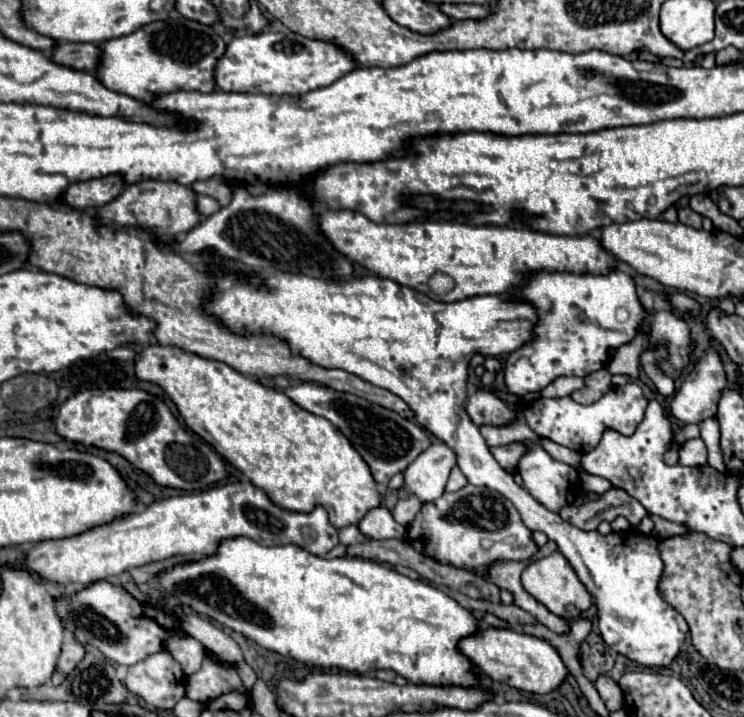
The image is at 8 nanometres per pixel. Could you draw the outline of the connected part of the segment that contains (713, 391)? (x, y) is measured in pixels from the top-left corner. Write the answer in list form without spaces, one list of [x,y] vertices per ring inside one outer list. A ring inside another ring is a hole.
[[[709,349],[695,363],[691,373],[683,377],[683,383],[671,401],[671,413],[683,423],[701,423],[703,419],[715,417],[719,393],[727,385],[721,357]]]

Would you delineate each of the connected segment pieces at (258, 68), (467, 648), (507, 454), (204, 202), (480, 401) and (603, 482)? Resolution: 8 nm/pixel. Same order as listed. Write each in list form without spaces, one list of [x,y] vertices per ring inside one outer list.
[[[273,21],[273,25],[267,27],[265,31],[255,33],[255,35],[247,35],[241,39],[235,37],[227,45],[223,57],[215,65],[215,85],[221,91],[265,93],[265,95],[299,95],[299,93],[307,93],[307,91],[331,85],[339,77],[349,73],[353,67],[355,67],[353,59],[345,51],[341,51],[339,47],[335,47],[331,43],[323,43],[323,41],[311,41],[299,33],[293,33],[283,23]]]
[[[481,629],[475,635],[461,639],[459,649],[473,661],[477,671],[481,671],[483,675],[529,693],[551,693],[559,689],[569,675],[569,669],[563,665],[563,659],[549,641],[517,633],[513,629]]]
[[[517,441],[517,443],[503,445],[503,447],[489,447],[489,449],[491,449],[491,455],[495,457],[495,461],[497,461],[501,467],[505,467],[507,471],[513,471],[513,469],[515,469],[519,457],[521,457],[523,451],[525,451],[523,443],[519,443],[519,441]]]
[[[197,195],[195,207],[197,207],[197,211],[199,211],[203,217],[211,217],[213,213],[217,213],[217,211],[221,209],[219,201],[213,199],[213,197],[207,197],[207,195]]]
[[[487,389],[469,395],[465,409],[475,425],[505,425],[515,419],[515,411]]]
[[[583,473],[581,475],[581,481],[583,481],[583,485],[589,489],[589,491],[593,491],[595,495],[603,495],[607,489],[611,489],[611,483],[607,481],[607,479],[603,479],[603,477],[595,477],[595,475],[587,475],[587,473]]]

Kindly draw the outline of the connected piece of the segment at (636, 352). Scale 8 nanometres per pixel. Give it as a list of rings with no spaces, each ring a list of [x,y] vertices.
[[[639,333],[629,345],[623,345],[615,351],[611,363],[607,365],[607,369],[615,375],[615,373],[623,373],[623,375],[629,375],[631,379],[637,379],[639,377],[639,355],[643,353],[645,349],[645,339],[643,339],[643,333]]]

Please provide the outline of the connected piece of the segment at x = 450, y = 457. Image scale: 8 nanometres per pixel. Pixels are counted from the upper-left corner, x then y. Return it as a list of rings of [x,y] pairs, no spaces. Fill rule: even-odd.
[[[433,439],[433,445],[405,469],[407,491],[417,495],[423,503],[439,499],[445,493],[455,463],[455,451],[443,445],[443,441]]]

